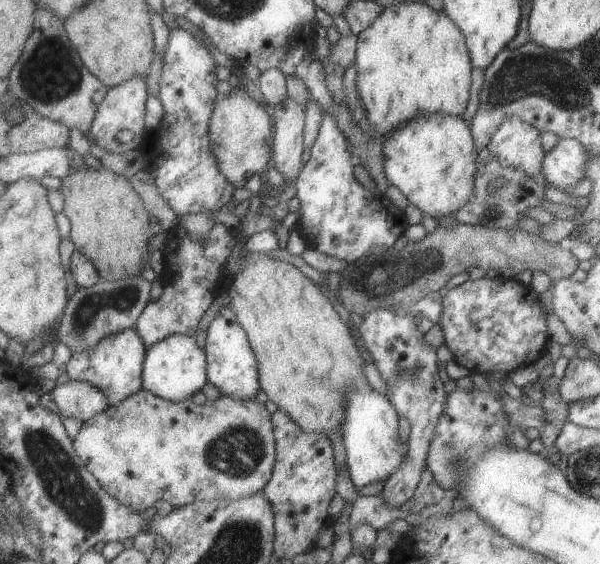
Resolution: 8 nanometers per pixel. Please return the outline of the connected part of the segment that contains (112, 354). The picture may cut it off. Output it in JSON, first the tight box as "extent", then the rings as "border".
{"extent":[63,328,145,406],"border":[[[127,328],[101,338],[92,348],[72,354],[65,364],[63,379],[88,383],[102,391],[109,406],[117,405],[141,389],[140,375],[144,357],[145,347],[135,329]]]}

